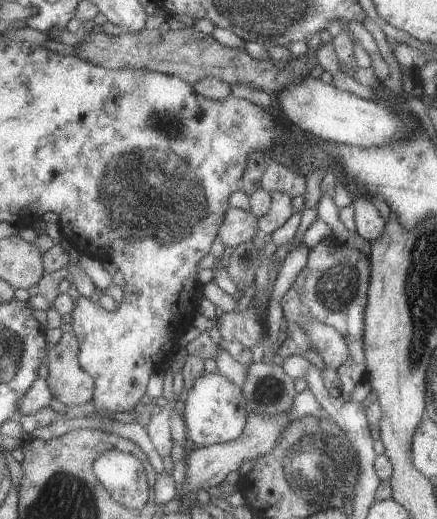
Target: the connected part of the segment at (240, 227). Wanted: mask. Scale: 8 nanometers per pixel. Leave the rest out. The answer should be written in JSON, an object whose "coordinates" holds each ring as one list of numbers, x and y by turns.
{"coordinates":[[229,207,226,209,224,220,221,222,221,229,218,236,223,246,234,248,239,244,251,242,254,234,258,233,257,218,247,210]]}

